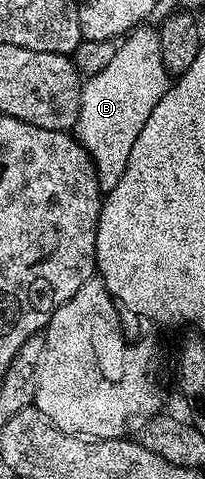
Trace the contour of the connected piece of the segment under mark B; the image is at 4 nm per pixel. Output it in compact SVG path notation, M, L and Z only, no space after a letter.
M135 28L125 35L111 63L89 75L82 84L80 116L73 133L94 162L98 187L104 192L120 184L120 176L128 168L132 144L136 144L136 136L140 136L148 116L152 116L152 108L160 104L160 96L164 96L168 85L159 31L142 29L146 28Z

